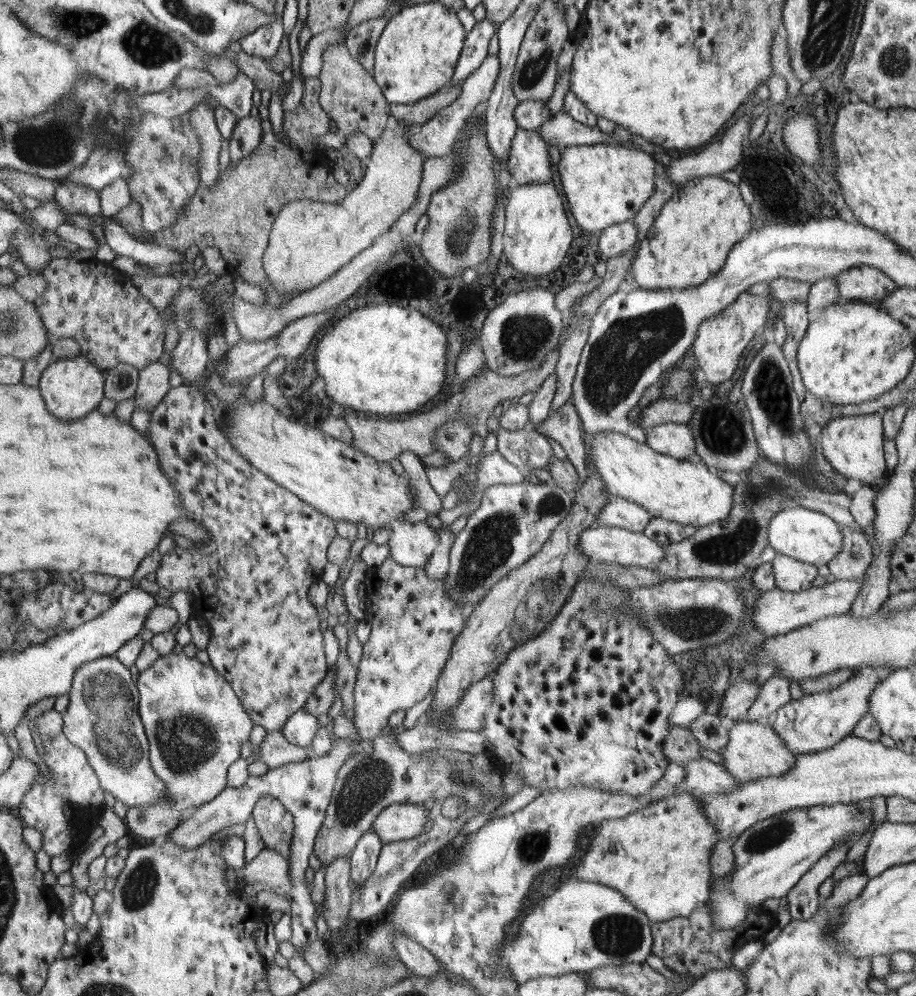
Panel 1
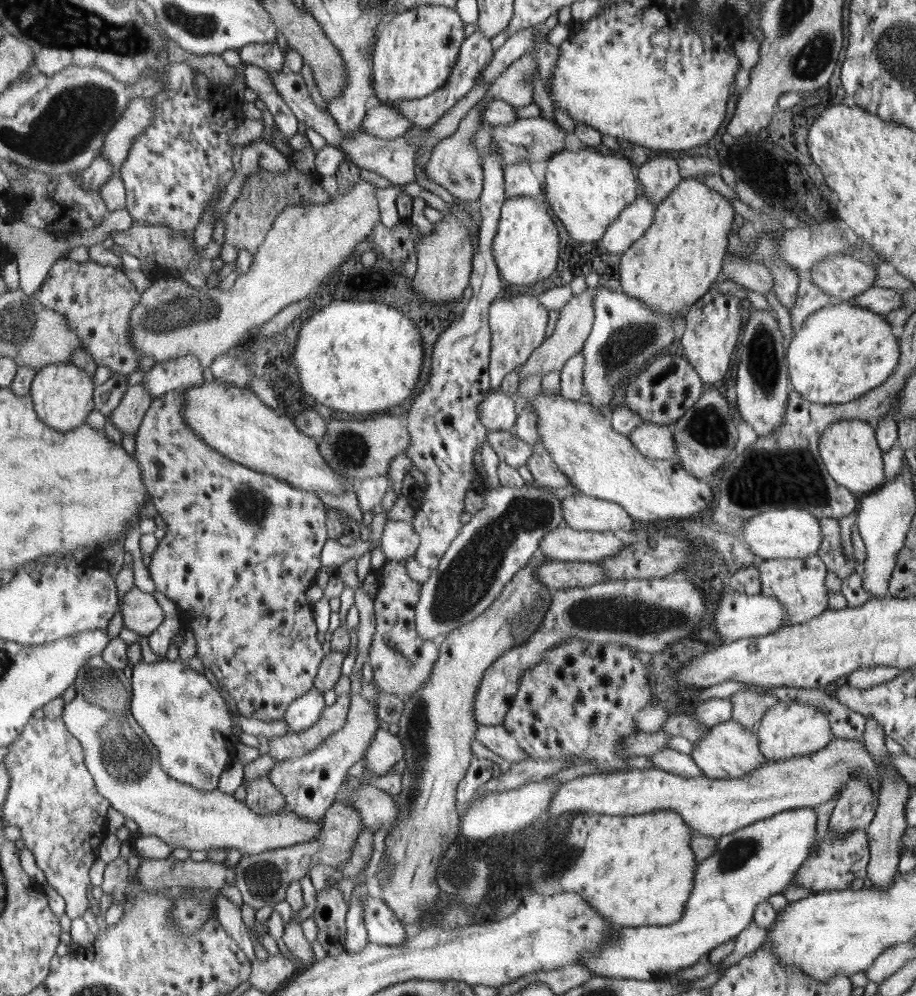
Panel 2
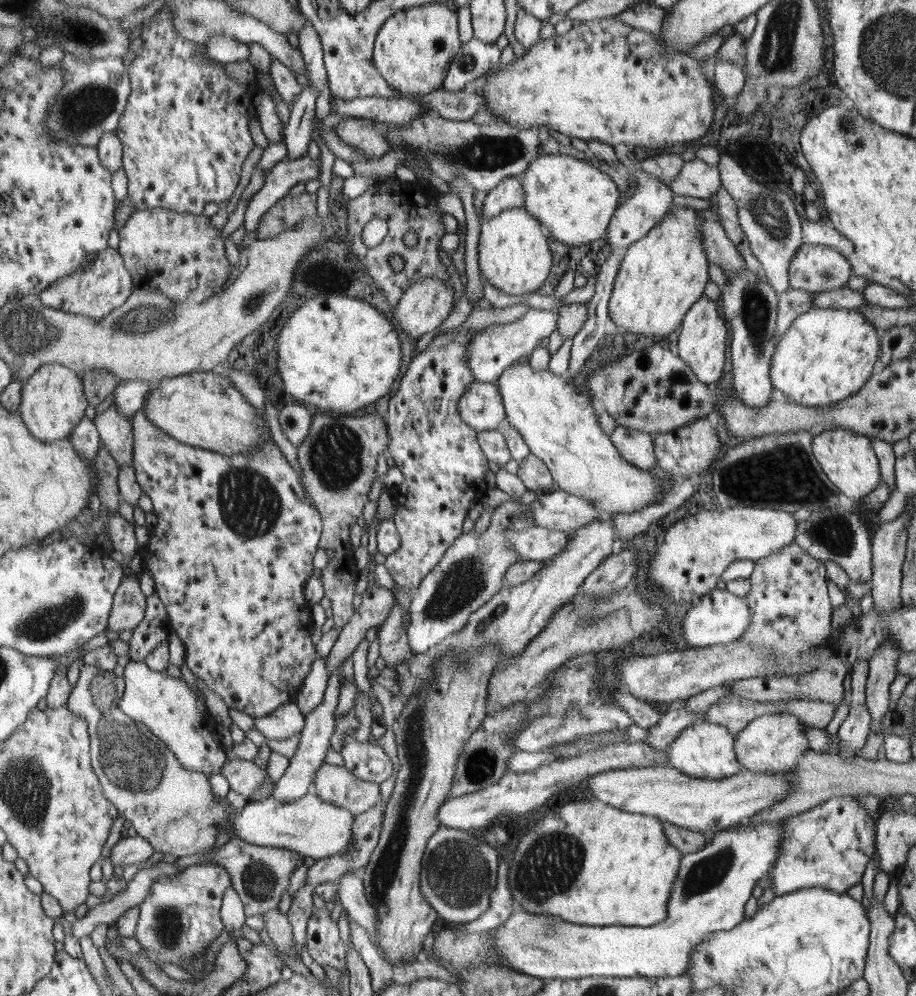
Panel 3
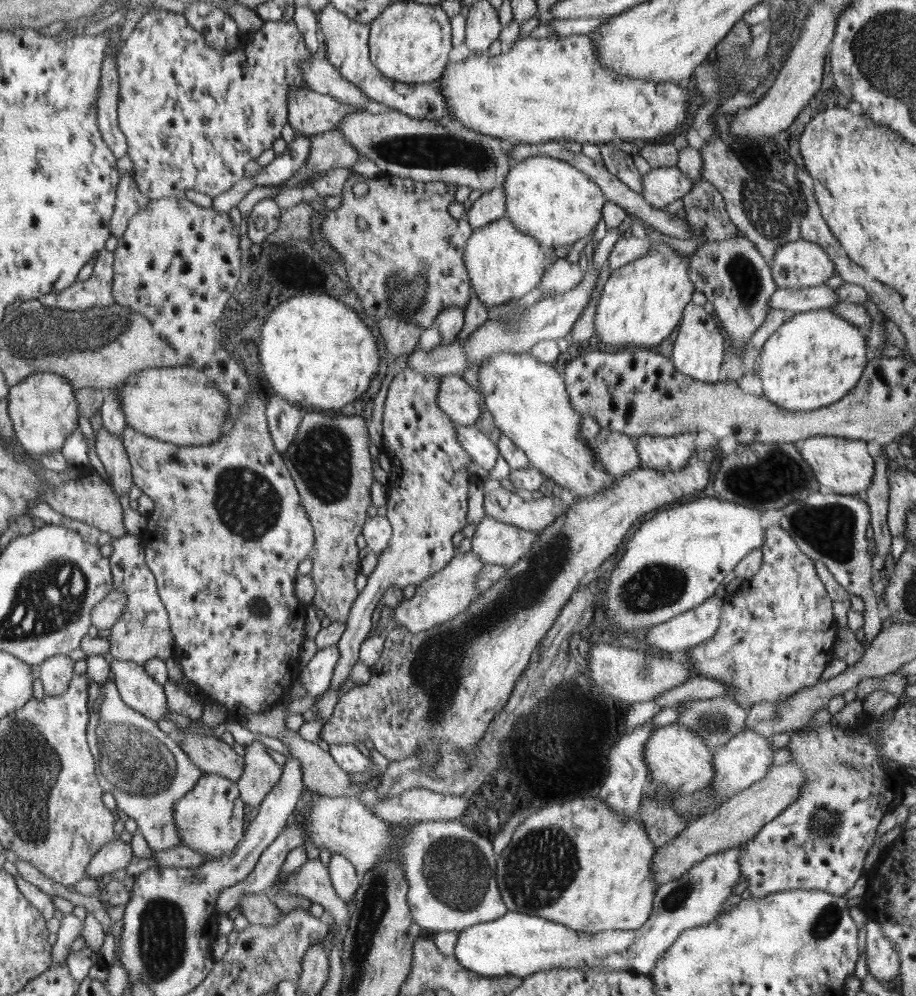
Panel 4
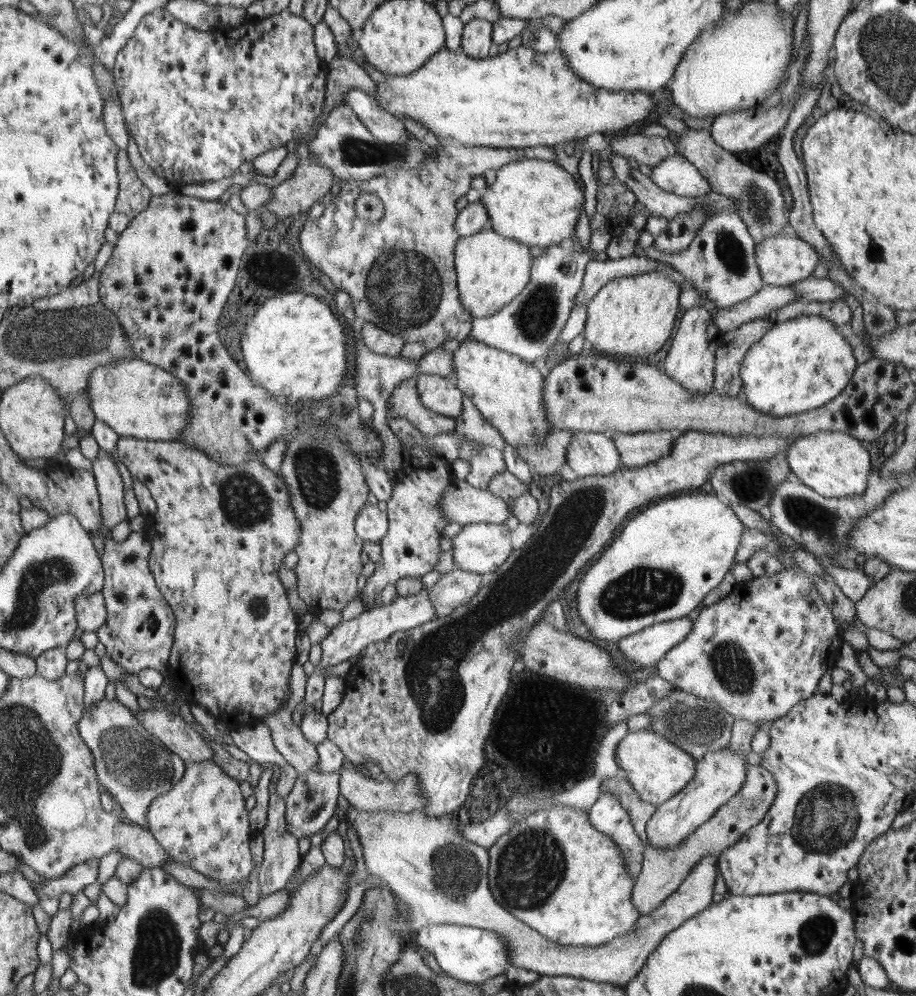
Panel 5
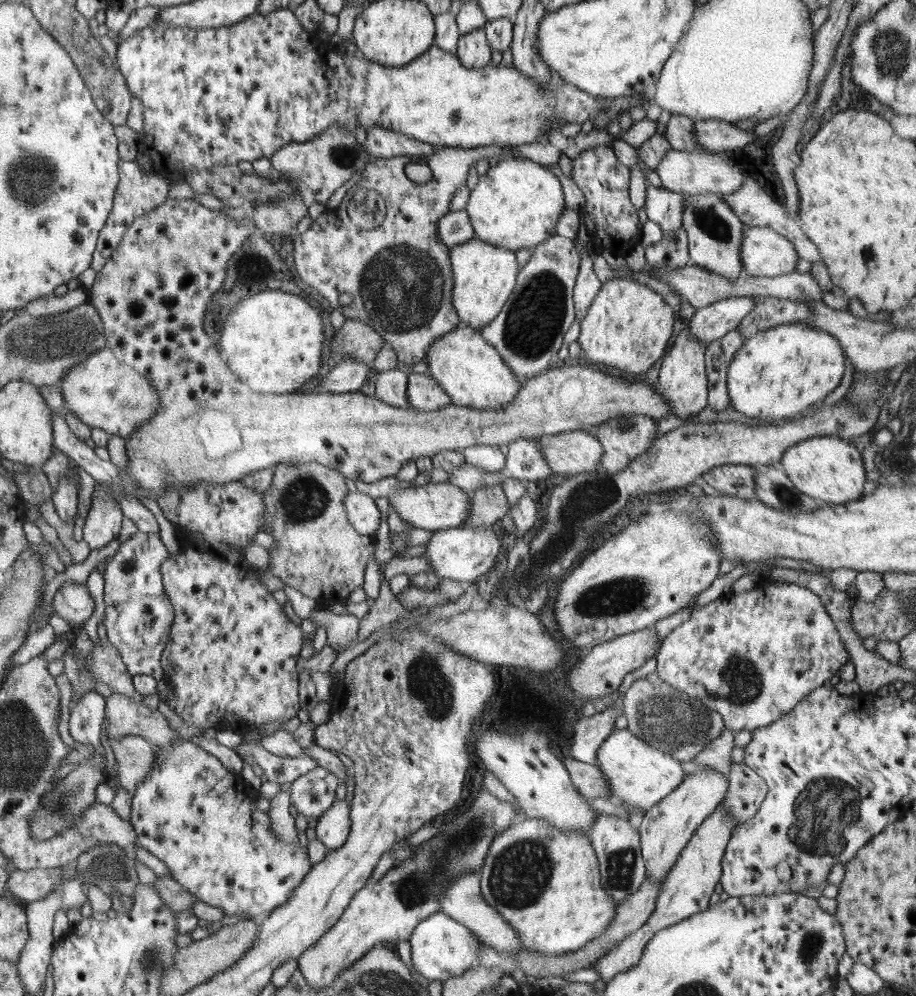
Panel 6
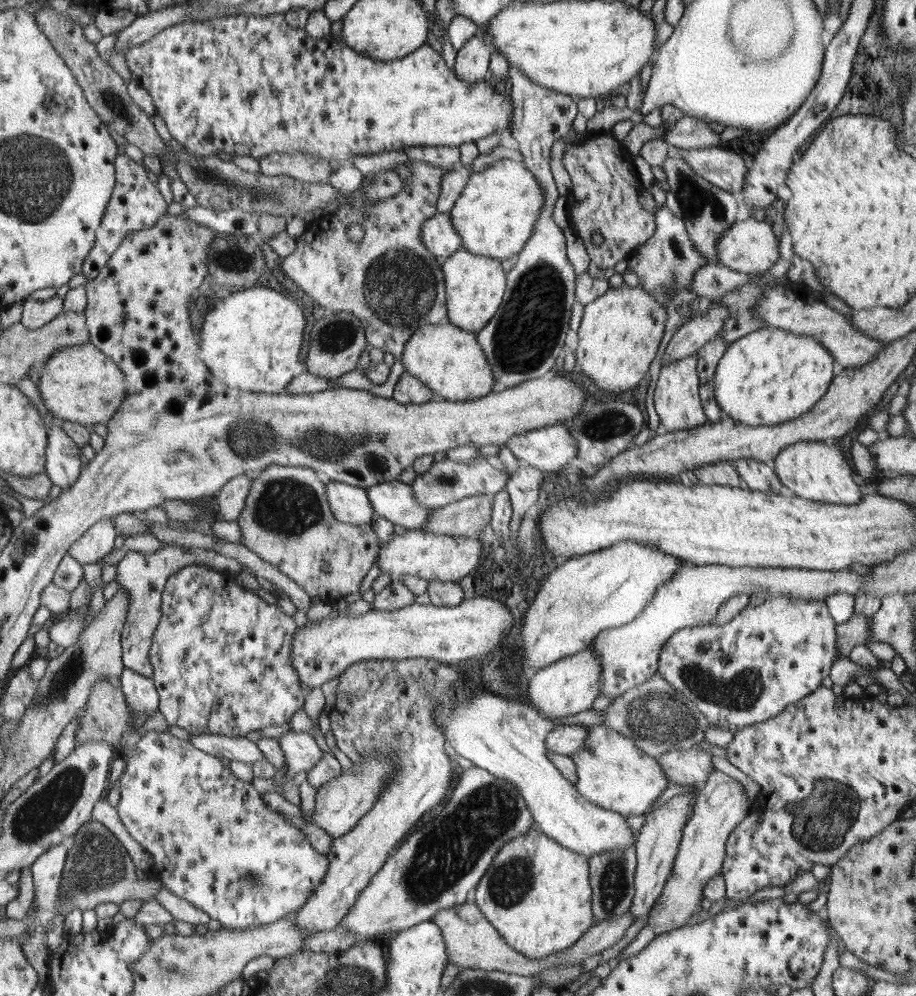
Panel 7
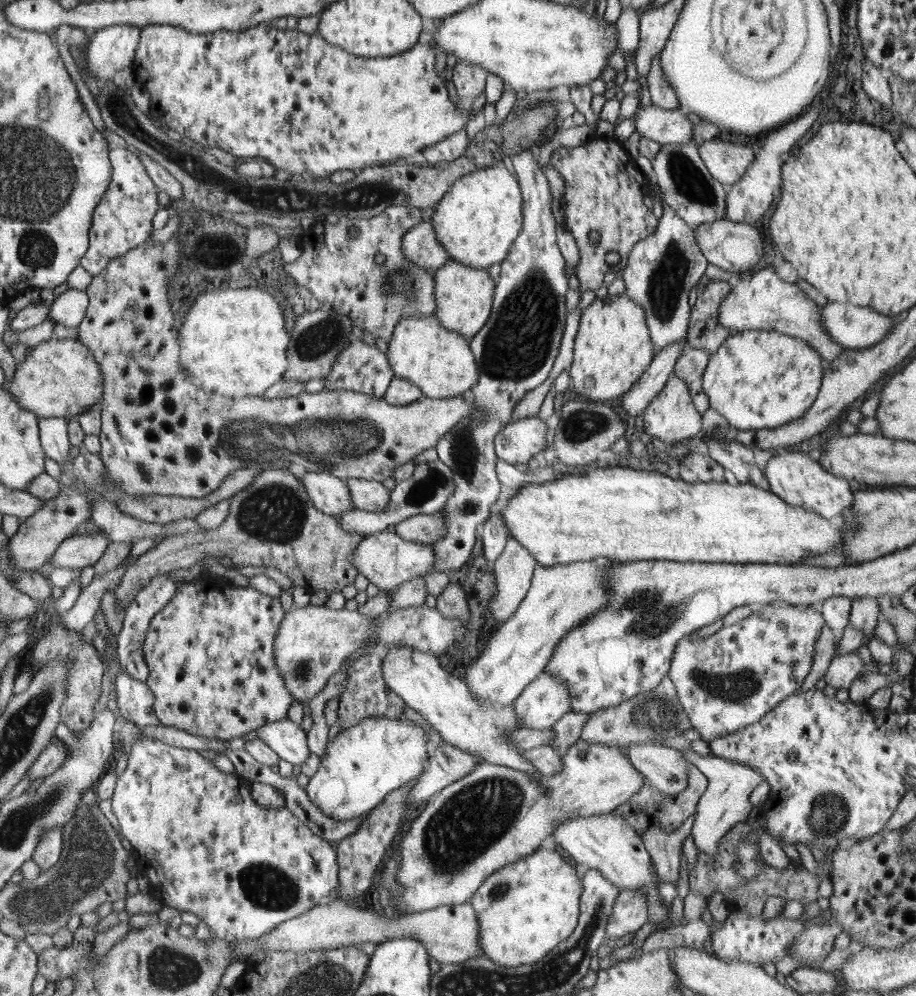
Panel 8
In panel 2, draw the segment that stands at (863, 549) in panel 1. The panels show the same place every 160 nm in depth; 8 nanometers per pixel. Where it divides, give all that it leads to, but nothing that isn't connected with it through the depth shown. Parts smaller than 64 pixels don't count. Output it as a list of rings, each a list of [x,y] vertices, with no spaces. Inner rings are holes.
[[[833,518],[820,519],[823,544],[820,545],[817,555],[824,561],[827,570],[835,572],[840,579],[846,578],[854,572],[860,571],[859,560],[848,559],[842,549],[842,538],[840,537],[840,525]]]

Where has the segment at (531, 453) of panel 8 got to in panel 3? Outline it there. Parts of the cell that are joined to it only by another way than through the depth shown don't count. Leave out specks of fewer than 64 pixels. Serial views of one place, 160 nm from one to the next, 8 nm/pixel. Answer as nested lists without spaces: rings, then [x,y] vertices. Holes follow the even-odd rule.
[[[513,363],[503,370],[496,384],[510,426],[514,426],[516,432],[520,432],[530,452],[544,461],[552,473],[556,488],[583,498],[606,514],[642,510],[645,506],[655,504],[657,500],[663,498],[667,482],[673,478],[660,467],[654,474],[648,471],[650,466],[657,464],[654,436],[624,426],[617,427],[610,436],[604,434],[592,407],[592,398],[587,394],[577,393],[576,388],[570,386],[567,377],[556,376],[548,369],[532,370],[529,364]]]

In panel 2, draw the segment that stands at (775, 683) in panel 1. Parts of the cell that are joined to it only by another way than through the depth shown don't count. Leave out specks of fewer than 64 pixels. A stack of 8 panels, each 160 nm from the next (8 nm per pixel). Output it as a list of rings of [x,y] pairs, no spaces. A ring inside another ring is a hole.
[[[753,689],[736,692],[730,698],[733,707],[731,719],[754,730],[766,711],[778,702],[778,698],[768,692],[756,692]]]

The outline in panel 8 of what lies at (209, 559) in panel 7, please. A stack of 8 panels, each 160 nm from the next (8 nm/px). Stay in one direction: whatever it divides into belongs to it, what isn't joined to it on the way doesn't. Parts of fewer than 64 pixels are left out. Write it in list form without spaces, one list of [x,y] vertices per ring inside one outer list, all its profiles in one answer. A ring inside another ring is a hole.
[[[165,573],[156,575],[151,578],[151,581],[144,588],[140,589],[139,594],[129,604],[129,607],[125,609],[123,618],[123,628],[120,630],[120,634],[117,636],[117,655],[120,662],[120,666],[124,668],[126,674],[133,676],[134,680],[140,682],[147,682],[149,677],[149,669],[147,666],[146,658],[143,652],[144,641],[147,639],[148,627],[150,622],[154,619],[157,612],[160,612],[176,592],[177,582],[172,580]]]

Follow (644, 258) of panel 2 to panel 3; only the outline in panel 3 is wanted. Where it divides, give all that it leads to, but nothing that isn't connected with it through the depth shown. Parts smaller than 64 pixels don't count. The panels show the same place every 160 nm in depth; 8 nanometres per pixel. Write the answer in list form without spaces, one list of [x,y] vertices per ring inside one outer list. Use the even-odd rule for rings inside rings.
[[[671,206],[664,220],[624,252],[618,274],[614,280],[612,295],[609,299],[611,320],[621,328],[621,334],[642,334],[643,337],[654,335],[661,338],[674,332],[680,326],[687,310],[704,295],[704,288],[710,282],[706,251],[701,239],[702,222],[706,221],[695,214],[692,208]]]

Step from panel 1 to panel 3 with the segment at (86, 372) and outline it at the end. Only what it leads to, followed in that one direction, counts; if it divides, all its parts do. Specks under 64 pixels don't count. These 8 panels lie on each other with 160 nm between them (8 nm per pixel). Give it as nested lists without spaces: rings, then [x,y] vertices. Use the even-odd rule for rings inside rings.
[[[48,363],[42,365],[23,385],[18,411],[36,440],[44,443],[63,440],[69,437],[76,424],[84,418],[88,400],[76,373],[66,365]]]

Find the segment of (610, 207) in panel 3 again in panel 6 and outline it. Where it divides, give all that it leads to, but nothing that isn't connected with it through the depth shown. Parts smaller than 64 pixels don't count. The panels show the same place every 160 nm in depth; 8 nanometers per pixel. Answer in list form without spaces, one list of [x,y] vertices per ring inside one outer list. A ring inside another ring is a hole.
[[[506,158],[480,176],[466,208],[448,212],[439,222],[439,234],[449,250],[470,239],[480,239],[513,251],[531,249],[556,236],[556,224],[564,208],[564,192],[560,180],[544,165],[526,160]]]

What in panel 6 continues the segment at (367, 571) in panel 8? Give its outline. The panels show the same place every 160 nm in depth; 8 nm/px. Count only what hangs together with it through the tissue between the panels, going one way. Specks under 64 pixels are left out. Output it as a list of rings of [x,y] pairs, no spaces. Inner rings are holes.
[[[456,527],[435,531],[430,543],[426,545],[426,558],[432,565],[432,574],[436,574],[440,580],[449,578],[465,585],[479,577],[483,578],[492,568],[500,550],[500,540],[496,532],[484,527]]]

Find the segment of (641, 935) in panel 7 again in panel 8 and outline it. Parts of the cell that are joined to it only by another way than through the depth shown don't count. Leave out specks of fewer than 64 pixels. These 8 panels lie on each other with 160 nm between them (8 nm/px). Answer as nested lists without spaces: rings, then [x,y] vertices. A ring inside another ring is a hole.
[[[690,749],[682,751],[682,754],[707,778],[706,790],[702,793],[695,808],[695,821],[691,836],[694,838],[697,850],[705,852],[710,858],[717,854],[720,839],[739,822],[748,820],[753,808],[748,798],[752,790],[765,780],[752,770],[752,767],[740,765],[734,761],[716,756],[702,757]]]

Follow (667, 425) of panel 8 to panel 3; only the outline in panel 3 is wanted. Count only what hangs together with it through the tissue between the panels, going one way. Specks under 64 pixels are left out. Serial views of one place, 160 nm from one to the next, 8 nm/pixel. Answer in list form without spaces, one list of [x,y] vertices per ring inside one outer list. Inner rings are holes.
[[[703,295],[687,310],[681,325],[678,356],[694,371],[700,382],[717,383],[726,364],[726,342],[728,342],[728,326],[719,304]]]

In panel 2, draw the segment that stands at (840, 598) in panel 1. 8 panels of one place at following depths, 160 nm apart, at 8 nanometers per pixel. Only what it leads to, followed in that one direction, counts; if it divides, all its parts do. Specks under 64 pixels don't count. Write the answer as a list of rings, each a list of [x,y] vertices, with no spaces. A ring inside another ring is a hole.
[[[734,590],[724,592],[714,608],[714,624],[721,642],[764,637],[779,631],[782,621],[787,616],[785,606],[777,599],[765,594],[744,595]]]

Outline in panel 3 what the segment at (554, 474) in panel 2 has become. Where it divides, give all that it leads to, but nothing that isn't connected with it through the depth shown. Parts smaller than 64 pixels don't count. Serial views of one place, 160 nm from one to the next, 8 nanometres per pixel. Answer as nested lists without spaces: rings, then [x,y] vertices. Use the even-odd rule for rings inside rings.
[[[530,453],[518,463],[517,475],[525,484],[530,496],[545,492],[549,487],[556,487],[556,482],[549,468],[535,454]]]

